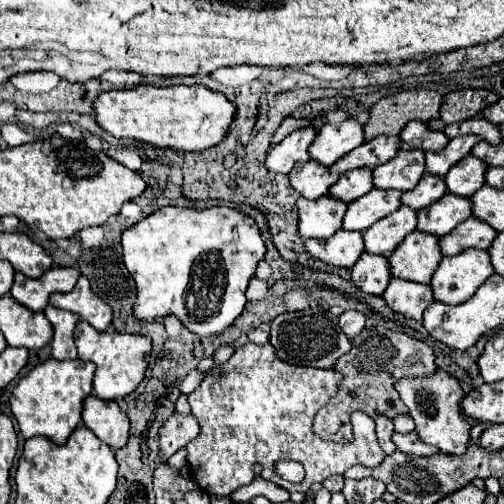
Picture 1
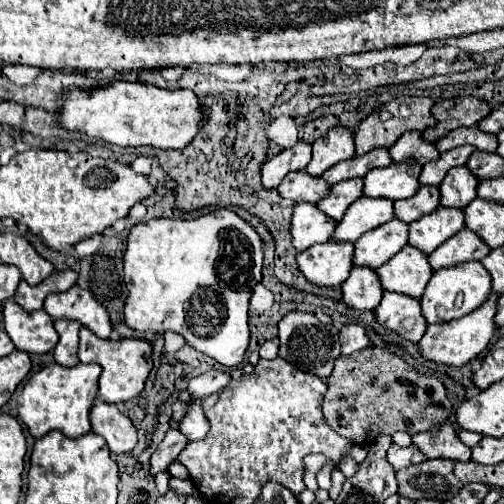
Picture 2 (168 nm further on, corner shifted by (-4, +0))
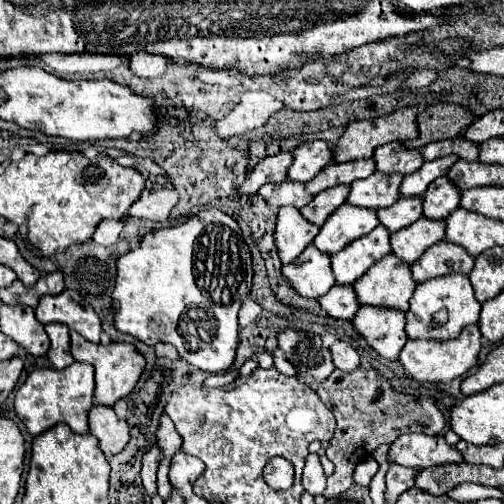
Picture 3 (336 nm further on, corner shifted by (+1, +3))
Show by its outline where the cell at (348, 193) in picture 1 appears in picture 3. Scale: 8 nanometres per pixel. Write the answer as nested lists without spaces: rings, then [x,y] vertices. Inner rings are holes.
[[[336,185],[334,189],[324,189],[308,205],[304,205],[300,213],[314,225],[324,225],[324,221],[346,201],[348,191],[350,191],[348,185]]]

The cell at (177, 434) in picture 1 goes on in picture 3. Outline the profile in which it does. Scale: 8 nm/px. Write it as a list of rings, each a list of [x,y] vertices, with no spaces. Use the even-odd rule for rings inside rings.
[[[160,447],[148,449],[142,457],[142,483],[144,483],[144,489],[150,497],[156,493],[156,471],[158,471],[160,461],[162,461],[162,449]]]

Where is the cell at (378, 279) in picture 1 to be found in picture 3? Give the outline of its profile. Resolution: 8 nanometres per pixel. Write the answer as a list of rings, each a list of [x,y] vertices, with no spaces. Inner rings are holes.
[[[334,285],[326,295],[322,295],[320,305],[330,317],[348,319],[348,321],[352,321],[356,311],[360,309],[352,285]]]

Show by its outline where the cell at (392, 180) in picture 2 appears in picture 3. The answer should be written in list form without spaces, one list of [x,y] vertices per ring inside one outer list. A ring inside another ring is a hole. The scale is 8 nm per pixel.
[[[374,171],[374,175],[354,181],[350,195],[346,201],[350,201],[356,207],[366,207],[366,209],[382,209],[390,207],[400,199],[398,187],[404,177],[386,177],[386,173]]]

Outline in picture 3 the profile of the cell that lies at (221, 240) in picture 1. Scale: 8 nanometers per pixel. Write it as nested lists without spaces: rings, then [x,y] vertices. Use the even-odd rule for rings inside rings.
[[[204,209],[200,211],[198,215],[190,217],[186,223],[182,225],[176,225],[176,227],[168,227],[168,229],[158,229],[158,231],[150,231],[146,233],[142,239],[140,239],[140,247],[138,249],[132,249],[128,251],[126,255],[122,255],[118,259],[118,277],[116,277],[116,287],[112,291],[112,305],[114,305],[114,327],[122,333],[128,333],[148,345],[156,345],[160,341],[164,343],[172,343],[180,357],[188,363],[192,363],[194,367],[198,369],[204,369],[204,371],[210,371],[210,373],[220,373],[220,371],[226,371],[232,367],[234,363],[234,357],[236,357],[236,349],[238,349],[238,311],[242,307],[242,299],[250,293],[250,285],[252,285],[252,257],[250,257],[250,249],[248,245],[244,243],[244,237],[242,237],[242,231],[240,231],[240,225],[234,217],[222,213],[220,209]]]

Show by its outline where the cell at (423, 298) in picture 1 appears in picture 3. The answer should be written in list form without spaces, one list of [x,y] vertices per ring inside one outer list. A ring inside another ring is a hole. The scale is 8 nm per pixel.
[[[362,305],[352,319],[356,331],[366,337],[368,345],[386,359],[396,359],[402,351],[406,337],[406,315],[398,309],[374,309],[374,305]]]

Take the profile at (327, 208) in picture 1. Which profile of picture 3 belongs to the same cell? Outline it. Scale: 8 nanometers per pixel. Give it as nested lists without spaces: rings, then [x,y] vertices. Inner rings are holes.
[[[286,205],[278,211],[278,223],[276,223],[276,233],[274,241],[278,247],[280,261],[292,263],[318,235],[320,227],[310,225],[306,217],[302,217],[300,209],[294,209],[292,205]]]

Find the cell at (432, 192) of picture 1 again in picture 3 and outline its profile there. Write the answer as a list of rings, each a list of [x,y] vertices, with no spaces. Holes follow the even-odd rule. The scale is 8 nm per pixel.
[[[400,197],[394,205],[378,209],[378,219],[390,233],[412,225],[420,217],[422,217],[422,197]]]

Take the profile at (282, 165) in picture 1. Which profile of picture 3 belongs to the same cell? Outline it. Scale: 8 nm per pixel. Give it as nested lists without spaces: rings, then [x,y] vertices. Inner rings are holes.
[[[288,151],[262,159],[248,173],[248,179],[238,187],[238,191],[244,193],[244,195],[254,195],[254,193],[258,193],[258,189],[264,183],[282,183],[282,181],[286,181],[286,173],[288,173],[290,161],[294,161],[294,157]]]

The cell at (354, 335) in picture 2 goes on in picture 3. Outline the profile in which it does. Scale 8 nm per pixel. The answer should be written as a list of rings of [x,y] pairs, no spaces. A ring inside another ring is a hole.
[[[338,339],[332,347],[332,359],[334,359],[334,365],[342,371],[352,371],[354,367],[358,367],[360,363],[360,357],[358,357],[358,351],[350,345],[350,341],[344,341],[344,339]]]

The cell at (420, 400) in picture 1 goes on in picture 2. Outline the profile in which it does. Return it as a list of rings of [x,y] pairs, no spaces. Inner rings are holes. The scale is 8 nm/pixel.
[[[451,422],[443,424],[443,428],[435,428],[435,432],[419,432],[413,436],[413,444],[427,458],[447,458],[467,462],[471,458],[471,450],[457,438]]]

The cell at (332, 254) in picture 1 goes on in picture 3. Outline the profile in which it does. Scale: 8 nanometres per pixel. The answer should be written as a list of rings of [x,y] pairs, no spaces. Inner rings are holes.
[[[308,245],[298,255],[298,261],[284,265],[282,275],[290,281],[298,295],[314,299],[322,297],[336,283],[330,269],[330,257],[326,257],[326,253],[318,253],[314,245]]]

